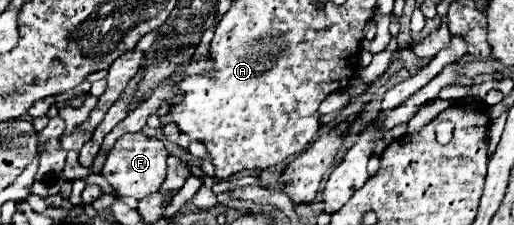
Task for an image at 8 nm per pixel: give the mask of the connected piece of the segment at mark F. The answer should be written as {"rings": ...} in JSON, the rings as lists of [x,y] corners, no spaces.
{"rings":[[[123,134],[123,138],[119,138],[113,150],[109,152],[101,176],[111,184],[115,194],[121,198],[131,196],[141,200],[151,192],[157,192],[167,176],[167,150],[163,140],[145,134]]]}

